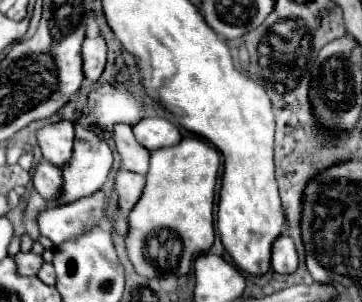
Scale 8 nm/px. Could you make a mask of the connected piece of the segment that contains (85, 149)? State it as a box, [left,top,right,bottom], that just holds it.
[57,124,113,206]

